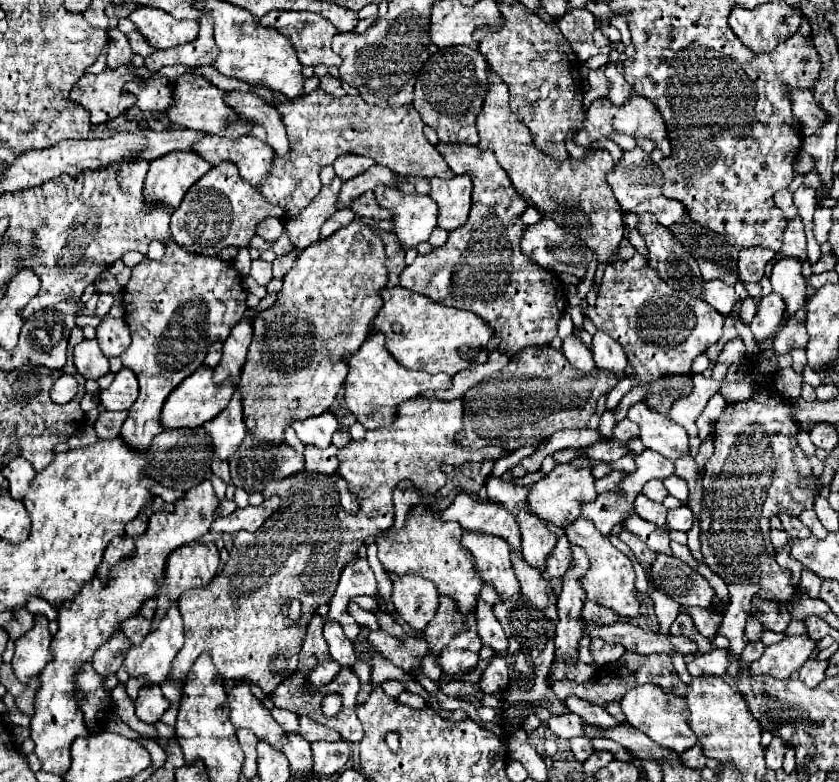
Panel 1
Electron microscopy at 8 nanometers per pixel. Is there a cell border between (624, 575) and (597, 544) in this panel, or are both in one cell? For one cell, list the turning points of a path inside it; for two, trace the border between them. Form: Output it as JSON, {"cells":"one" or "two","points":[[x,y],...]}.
{"cells":"one","points":[[614,574]]}

